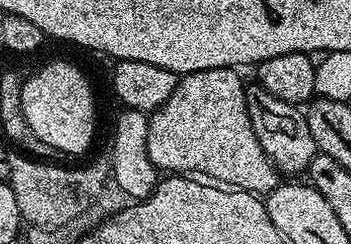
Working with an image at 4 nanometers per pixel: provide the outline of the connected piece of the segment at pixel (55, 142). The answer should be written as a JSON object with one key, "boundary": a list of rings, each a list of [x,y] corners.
{"boundary":[[[48,63],[41,71],[29,74],[22,85],[22,113],[26,113],[26,121],[37,137],[59,154],[82,154],[96,135],[96,95],[91,81],[72,63]]]}

